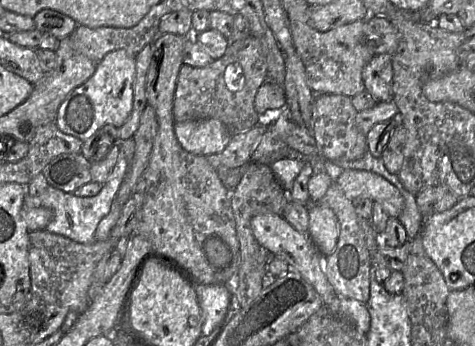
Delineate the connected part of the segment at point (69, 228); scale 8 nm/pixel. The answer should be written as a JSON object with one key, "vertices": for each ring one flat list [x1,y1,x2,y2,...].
{"vertices":[[120,150,117,162,103,184,100,192,92,197,80,197,74,193,67,193,60,189,48,186,47,190,39,196,33,197,28,193,24,197,24,208,48,208,54,213,53,220,46,226,45,230,65,236,71,240,82,244,91,244,96,241,95,231,99,222,109,214,113,201,125,178,128,170,128,160,126,155]]}

